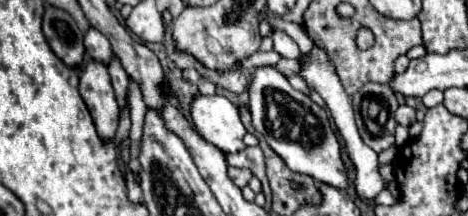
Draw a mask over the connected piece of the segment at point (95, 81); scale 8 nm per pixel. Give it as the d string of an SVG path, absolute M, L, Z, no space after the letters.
M89 61L83 67L79 79L79 93L91 111L97 133L103 139L111 139L117 131L119 105L105 63Z

